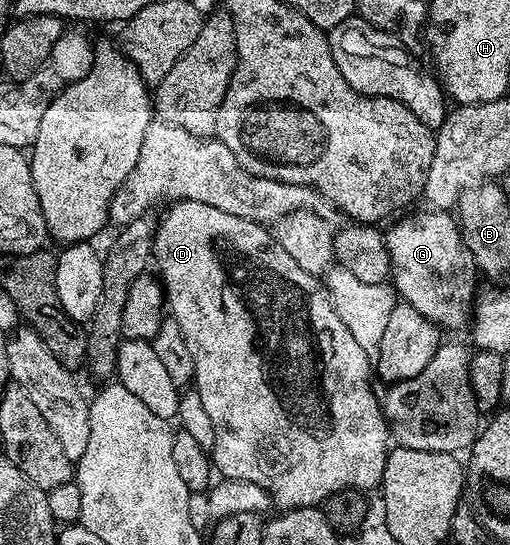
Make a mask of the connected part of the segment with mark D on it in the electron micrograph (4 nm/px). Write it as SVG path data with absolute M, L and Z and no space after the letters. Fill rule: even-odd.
M178 201L168 208L165 218L162 216L157 223L152 260L163 284L168 312L179 323L179 331L183 331L183 339L187 339L187 347L191 350L191 359L195 359L195 391L199 399L203 399L207 416L215 427L215 447L211 450L214 470L224 479L257 483L269 493L272 504L276 508L278 505L281 511L324 506L326 499L335 495L335 491L344 489L376 490L383 479L383 467L391 448L391 430L382 402L378 394L377 397L373 394L373 385L369 382L371 358L363 347L359 347L351 331L347 331L343 319L339 319L339 311L335 311L328 288L318 278L303 271L303 267L299 267L299 263L295 263L295 259L279 247L272 232L262 222L230 215L227 211L219 211L219 207L198 201Z

